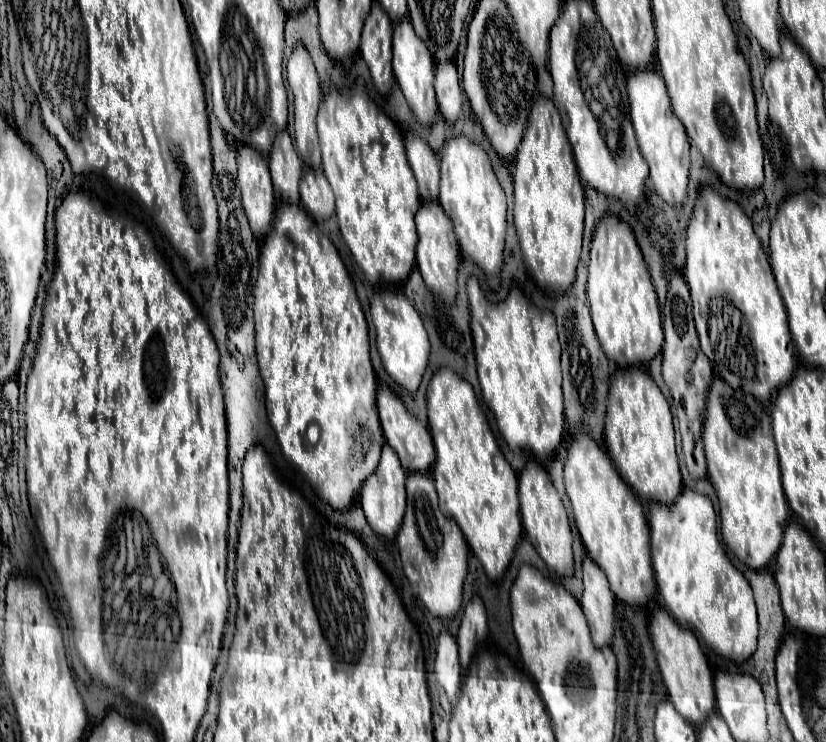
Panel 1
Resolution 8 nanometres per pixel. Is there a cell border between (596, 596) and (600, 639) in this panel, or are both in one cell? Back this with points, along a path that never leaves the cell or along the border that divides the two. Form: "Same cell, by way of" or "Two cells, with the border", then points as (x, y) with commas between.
Same cell, by way of (603, 604)

